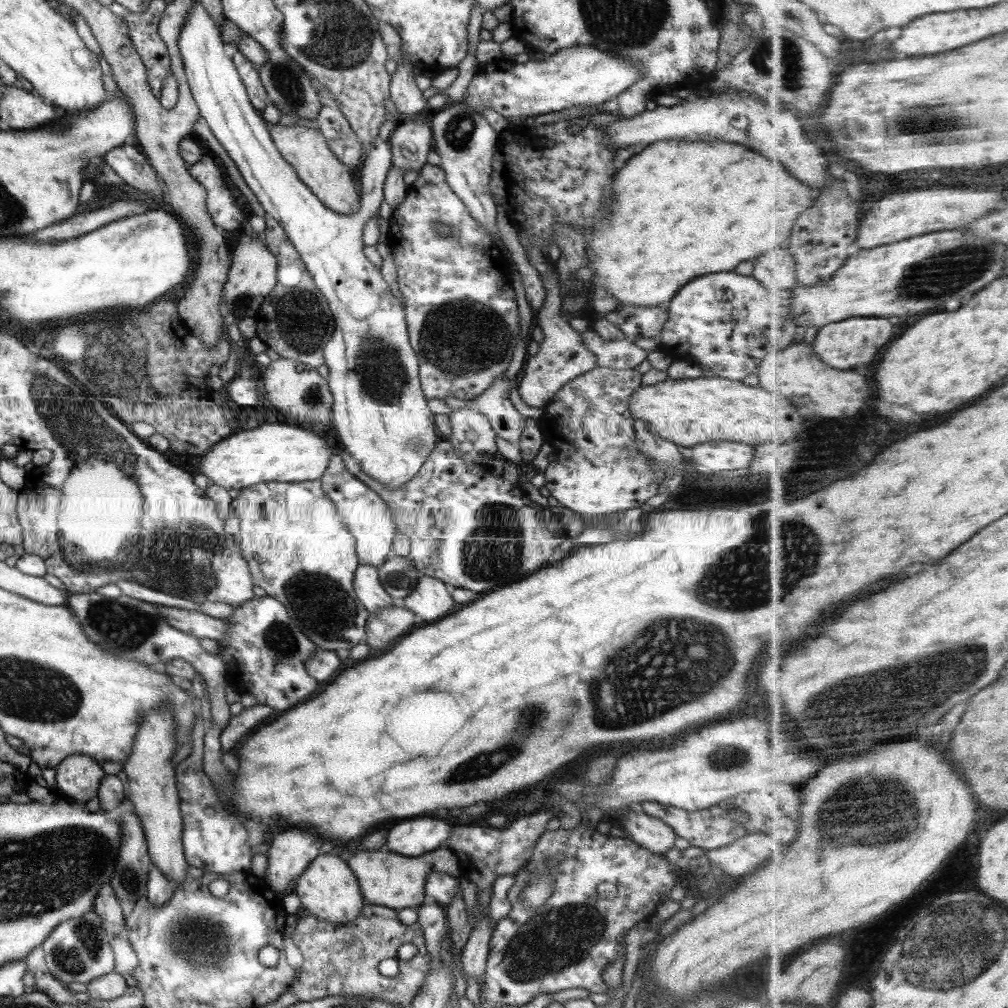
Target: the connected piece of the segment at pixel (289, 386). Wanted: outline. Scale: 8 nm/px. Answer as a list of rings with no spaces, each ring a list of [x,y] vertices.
[[[293,358],[272,361],[262,374],[266,398],[274,410],[278,410],[290,424],[302,424],[316,433],[332,429],[333,394],[327,380],[317,371]]]

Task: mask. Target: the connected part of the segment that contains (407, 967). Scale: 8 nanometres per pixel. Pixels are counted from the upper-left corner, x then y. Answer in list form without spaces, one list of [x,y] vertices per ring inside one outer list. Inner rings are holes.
[[[365,903],[361,913],[343,925],[335,925],[310,914],[297,918],[291,938],[300,949],[304,961],[290,989],[297,994],[298,1002],[311,1002],[332,995],[350,995],[410,1006],[433,964],[421,926],[417,922],[404,925],[398,920],[397,912],[396,909]],[[407,942],[413,943],[418,953],[411,960],[403,961],[397,958],[397,952]],[[385,958],[397,958],[397,976],[386,977],[378,972],[378,964]]]

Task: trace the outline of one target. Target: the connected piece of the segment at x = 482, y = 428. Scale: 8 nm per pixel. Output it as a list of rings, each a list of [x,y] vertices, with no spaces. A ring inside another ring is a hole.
[[[461,408],[449,415],[453,433],[449,441],[454,445],[460,458],[464,460],[489,464],[483,454],[493,456],[493,464],[500,461],[496,448],[496,433],[491,429],[488,419],[479,412]]]

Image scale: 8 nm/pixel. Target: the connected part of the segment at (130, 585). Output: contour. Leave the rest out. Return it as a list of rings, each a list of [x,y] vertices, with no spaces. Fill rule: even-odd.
[[[119,580],[115,583],[126,596],[138,598],[138,600],[142,600],[142,602],[150,602],[150,604],[154,605],[177,607],[180,609],[202,612],[201,605],[198,605],[198,603],[151,590],[144,585],[137,584],[137,582]]]

